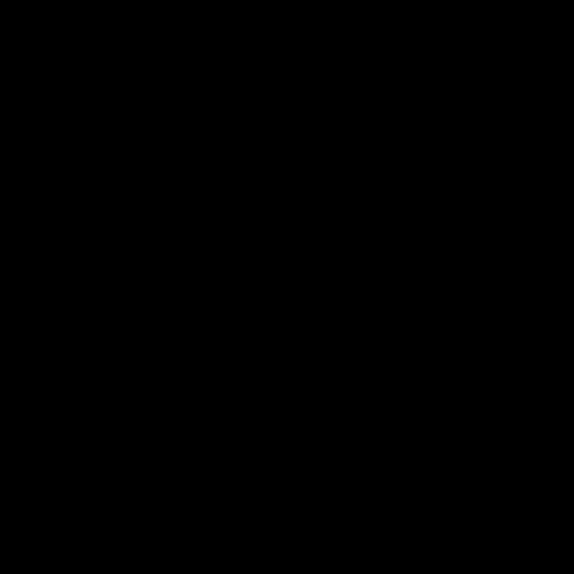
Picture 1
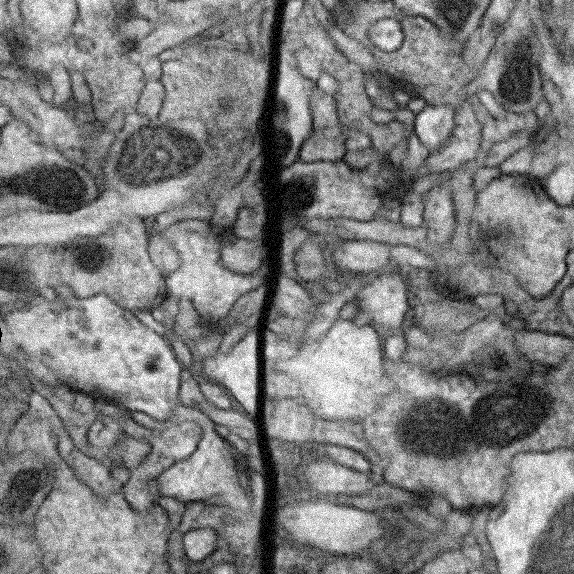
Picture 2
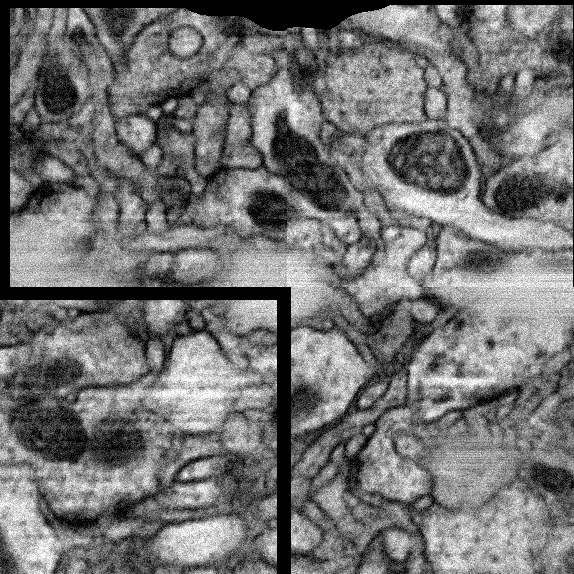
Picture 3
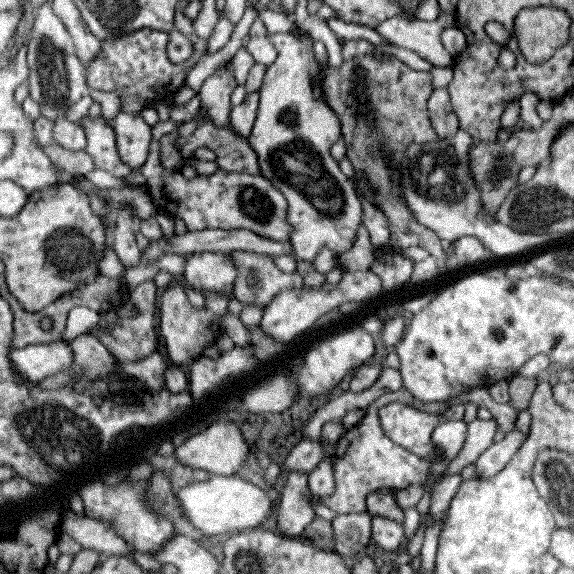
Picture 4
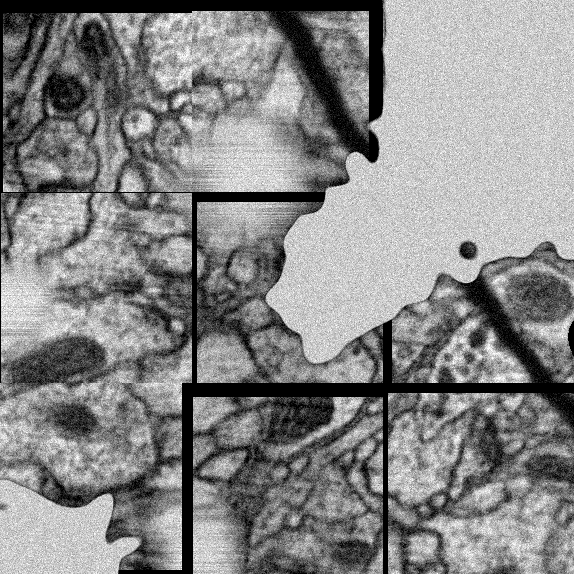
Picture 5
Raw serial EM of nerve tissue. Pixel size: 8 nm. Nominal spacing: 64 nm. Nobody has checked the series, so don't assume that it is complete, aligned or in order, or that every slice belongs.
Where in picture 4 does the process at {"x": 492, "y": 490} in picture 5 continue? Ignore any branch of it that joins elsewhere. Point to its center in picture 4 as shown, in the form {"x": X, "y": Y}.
{"x": 495, "y": 459}

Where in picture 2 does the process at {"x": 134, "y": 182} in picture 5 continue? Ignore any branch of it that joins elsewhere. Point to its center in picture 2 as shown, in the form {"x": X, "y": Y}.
{"x": 438, "y": 214}

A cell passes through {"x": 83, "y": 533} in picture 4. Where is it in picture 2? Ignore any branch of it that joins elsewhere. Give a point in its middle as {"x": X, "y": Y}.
{"x": 453, "y": 563}

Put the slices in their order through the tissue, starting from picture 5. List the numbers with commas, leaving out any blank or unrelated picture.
5, 3, 2, 4

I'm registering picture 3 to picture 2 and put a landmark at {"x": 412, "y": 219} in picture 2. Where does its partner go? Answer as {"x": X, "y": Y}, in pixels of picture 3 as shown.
{"x": 156, "y": 227}

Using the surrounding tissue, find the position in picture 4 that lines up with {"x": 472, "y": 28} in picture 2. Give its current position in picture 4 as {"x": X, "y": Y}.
{"x": 95, "y": 36}

